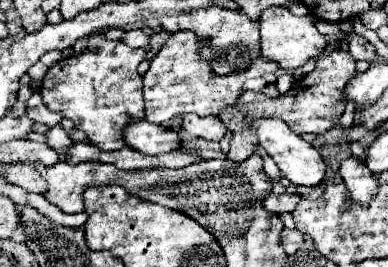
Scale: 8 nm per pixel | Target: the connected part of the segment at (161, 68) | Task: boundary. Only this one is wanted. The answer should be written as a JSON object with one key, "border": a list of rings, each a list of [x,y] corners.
{"border":[[[182,31],[176,33],[168,39],[168,45],[160,49],[160,53],[152,59],[148,73],[144,75],[144,101],[146,101],[146,121],[164,125],[172,121],[174,117],[182,117],[186,113],[196,113],[196,115],[218,115],[224,107],[234,105],[236,99],[244,93],[242,85],[246,79],[252,77],[262,77],[264,73],[278,71],[276,63],[264,61],[258,57],[256,63],[252,63],[246,71],[242,73],[232,73],[232,75],[214,75],[210,65],[200,59],[200,47],[202,41],[194,37],[194,33]]]}

